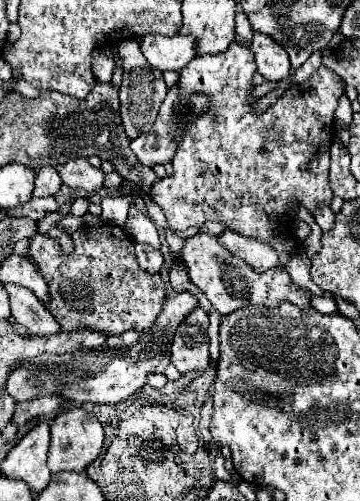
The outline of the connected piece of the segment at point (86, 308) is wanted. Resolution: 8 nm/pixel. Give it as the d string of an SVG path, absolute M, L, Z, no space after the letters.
M120 226L78 228L72 234L74 252L64 254L50 236L36 234L30 244L30 258L44 276L50 302L48 310L56 316L62 332L94 330L104 336L126 330L152 328L166 296L164 282L158 274L146 274L134 262L134 242Z

